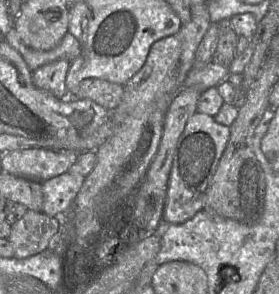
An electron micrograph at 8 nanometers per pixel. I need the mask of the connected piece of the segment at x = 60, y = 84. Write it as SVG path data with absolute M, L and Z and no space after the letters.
M59 59L39 67L32 73L33 84L39 89L52 93L59 99L70 97L66 87L66 77L70 65L70 61Z

